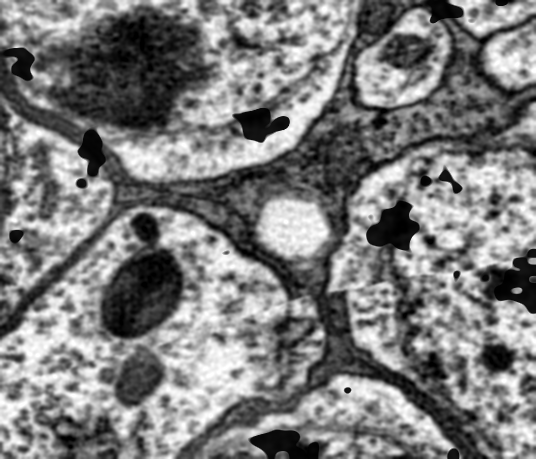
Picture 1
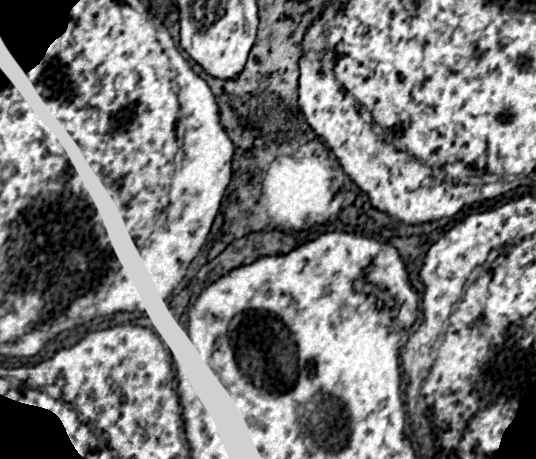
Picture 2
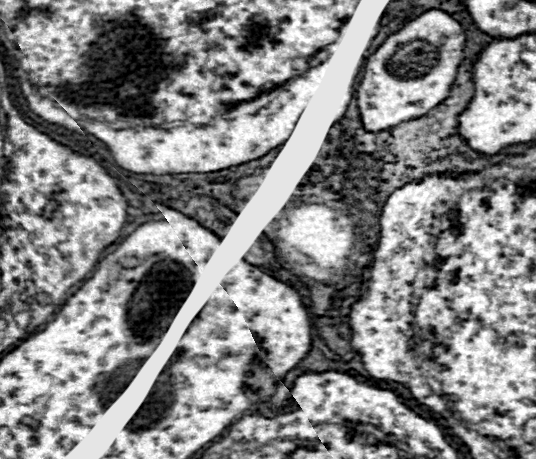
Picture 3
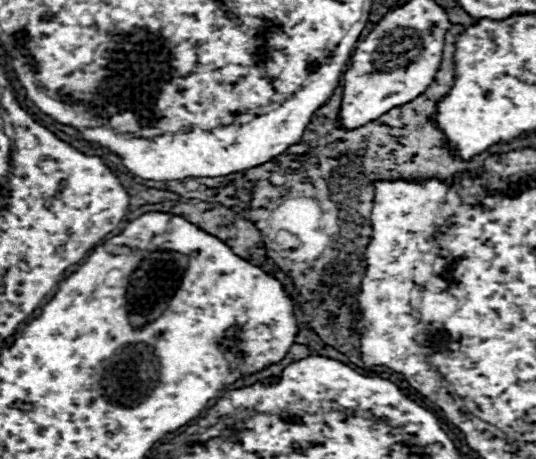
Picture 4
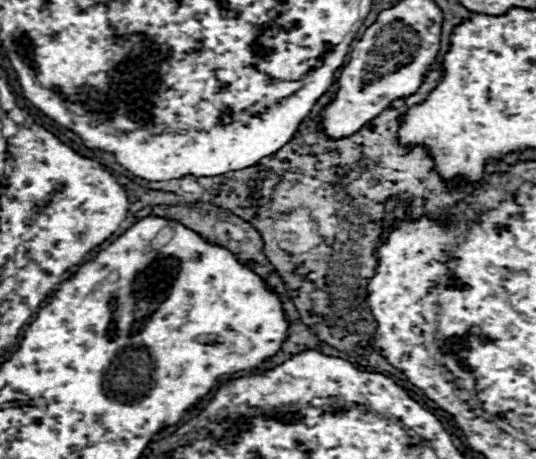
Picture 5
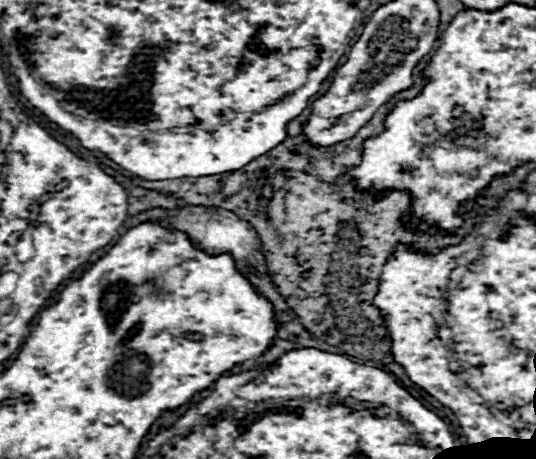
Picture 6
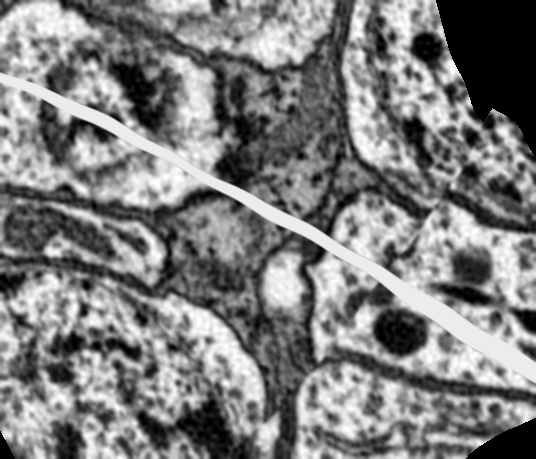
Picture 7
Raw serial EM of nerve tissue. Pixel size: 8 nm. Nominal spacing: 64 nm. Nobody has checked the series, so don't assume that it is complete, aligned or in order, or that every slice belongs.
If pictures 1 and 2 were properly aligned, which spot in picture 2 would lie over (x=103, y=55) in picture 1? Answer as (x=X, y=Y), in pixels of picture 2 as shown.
(x=27, y=264)

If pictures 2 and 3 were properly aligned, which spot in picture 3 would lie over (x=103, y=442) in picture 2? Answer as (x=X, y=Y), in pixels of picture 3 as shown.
(x=4, y=222)

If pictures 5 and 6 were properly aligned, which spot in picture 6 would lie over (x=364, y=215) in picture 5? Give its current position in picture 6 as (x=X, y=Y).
(x=364, y=215)

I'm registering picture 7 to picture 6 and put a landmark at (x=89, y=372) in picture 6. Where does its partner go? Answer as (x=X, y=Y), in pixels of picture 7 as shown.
(x=488, y=304)

